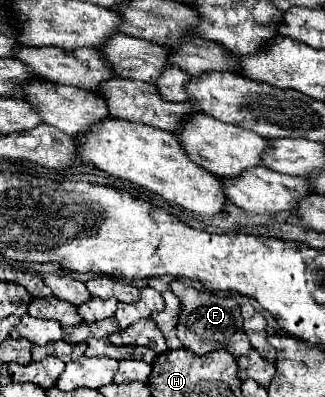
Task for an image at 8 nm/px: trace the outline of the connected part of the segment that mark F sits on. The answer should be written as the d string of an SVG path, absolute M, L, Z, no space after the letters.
M178 279L170 283L170 291L180 299L180 305L182 305L176 331L178 331L178 339L182 341L186 349L190 349L196 355L226 349L234 357L246 355L246 351L250 351L250 341L246 339L246 333L242 329L242 315L240 315L240 305L236 299L224 293L200 291L196 287L184 285Z

